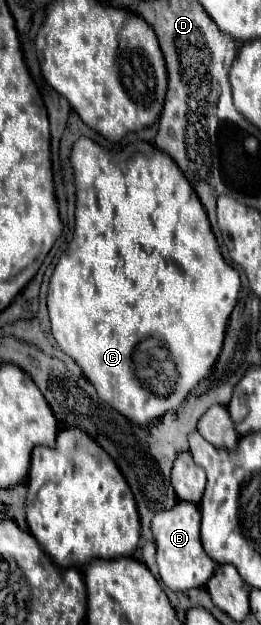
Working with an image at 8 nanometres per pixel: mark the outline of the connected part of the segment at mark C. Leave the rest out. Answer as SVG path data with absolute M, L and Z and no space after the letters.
M82 137L74 143L70 153L70 163L74 169L74 181L76 181L76 227L74 237L64 255L60 257L52 277L50 277L50 289L48 289L48 313L52 323L52 335L60 349L70 355L82 369L82 373L92 381L100 397L112 405L118 413L132 419L134 423L146 427L152 419L162 417L166 411L176 409L184 397L212 371L218 353L222 349L224 341L224 329L228 323L228 317L236 305L238 293L240 293L240 275L234 267L224 263L224 257L218 249L216 237L210 229L206 211L196 197L194 189L186 181L184 173L176 169L176 163L172 157L156 149L154 145L136 141L121 153L112 153L104 149L102 145L94 143L88 137Z

